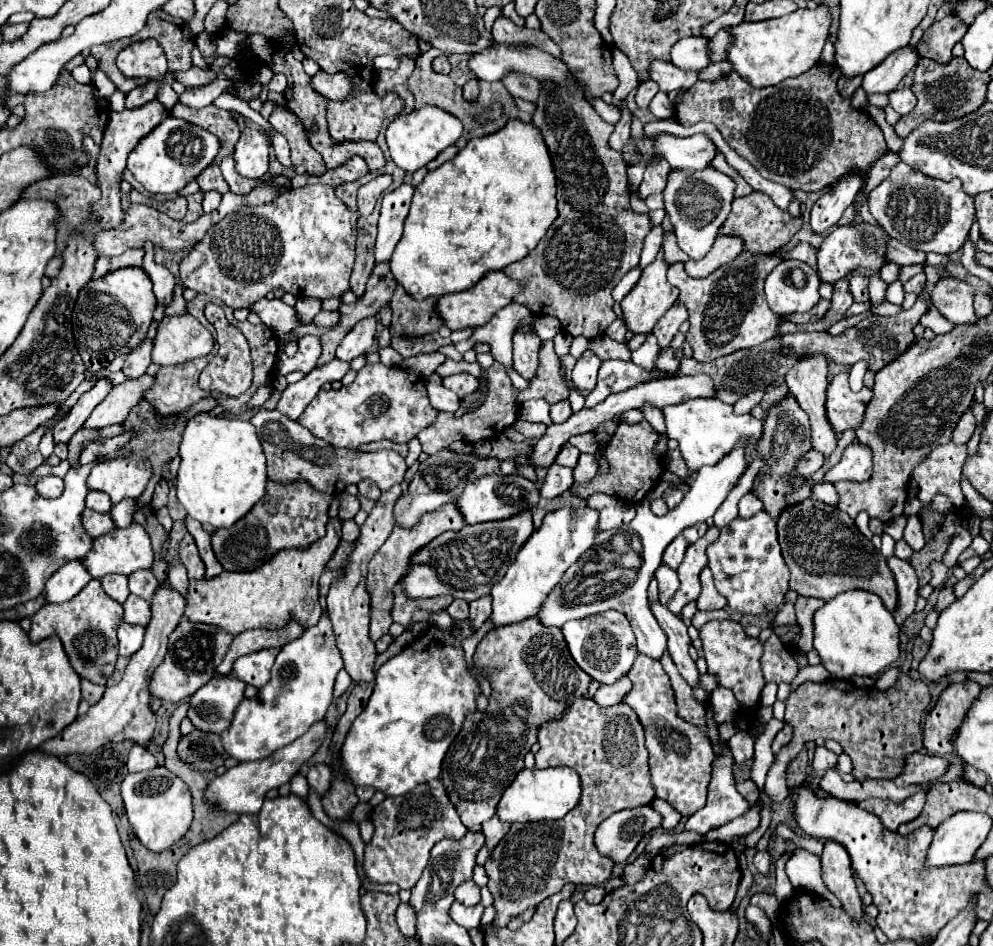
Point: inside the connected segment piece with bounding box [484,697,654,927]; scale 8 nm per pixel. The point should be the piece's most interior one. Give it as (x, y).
(605, 745)

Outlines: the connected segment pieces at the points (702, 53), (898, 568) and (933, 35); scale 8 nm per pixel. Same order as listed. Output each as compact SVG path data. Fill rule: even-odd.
M686 37L674 43L670 49L670 63L674 63L682 71L700 71L708 61L708 39L702 37Z
M890 557L888 567L894 575L896 591L898 591L898 605L892 615L896 619L896 625L902 627L904 621L914 613L914 605L918 599L918 579L916 579L916 573L912 571L912 567L908 567L906 559Z
M944 17L924 31L922 41L916 45L920 57L934 59L936 63L948 63L952 59L952 47L964 37L966 25L960 19Z

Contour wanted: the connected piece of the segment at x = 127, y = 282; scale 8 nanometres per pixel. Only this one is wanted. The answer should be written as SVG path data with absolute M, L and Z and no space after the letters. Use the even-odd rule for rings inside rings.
M124 267L100 279L88 281L80 291L72 311L72 331L78 343L78 353L88 371L100 371L124 349L136 347L146 337L156 309L152 281L142 267Z

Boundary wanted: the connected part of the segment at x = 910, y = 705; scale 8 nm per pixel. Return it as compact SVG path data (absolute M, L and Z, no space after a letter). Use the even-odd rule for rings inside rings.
M900 673L896 683L886 689L886 691L878 691L876 687L870 689L856 689L850 681L840 681L840 679L832 679L832 683L804 683L800 685L786 701L786 717L784 721L792 727L792 739L788 745L784 745L770 771L766 777L766 795L770 797L772 803L782 803L788 797L788 785L786 785L786 769L788 763L792 759L796 759L796 755L800 753L802 745L806 745L808 741L816 741L818 737L822 739L834 739L842 745L844 753L852 759L852 775L856 781L864 781L864 779L888 779L894 781L902 771L904 771L904 763L906 757L910 753L916 753L922 749L922 731L920 731L920 721L922 721L922 713L930 703L930 693L928 693L928 685L912 679L906 673Z

